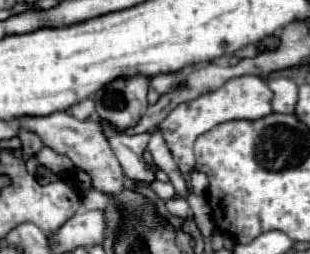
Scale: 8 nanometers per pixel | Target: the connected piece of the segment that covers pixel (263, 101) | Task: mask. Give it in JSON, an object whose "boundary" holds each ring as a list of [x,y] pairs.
{"boundary":[[[240,76],[228,80],[222,88],[204,94],[196,100],[184,102],[176,106],[160,124],[158,130],[162,132],[168,150],[172,152],[178,168],[182,174],[188,174],[194,170],[194,142],[198,136],[208,132],[220,122],[228,120],[258,120],[272,114],[272,90],[268,88],[266,80],[262,76]]]}

